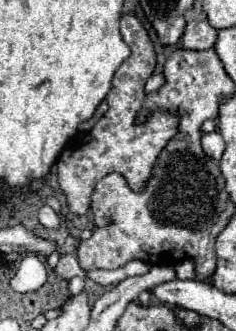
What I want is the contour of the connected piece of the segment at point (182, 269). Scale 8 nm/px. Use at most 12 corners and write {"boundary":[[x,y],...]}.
{"boundary":[[193,262],[175,264],[177,278],[197,278]]}

